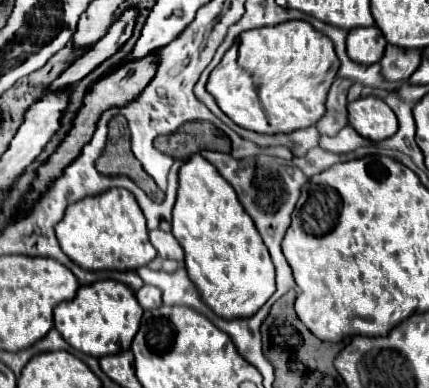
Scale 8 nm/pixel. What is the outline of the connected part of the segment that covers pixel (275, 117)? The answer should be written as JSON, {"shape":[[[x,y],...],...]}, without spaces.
{"shape":[[[307,21],[245,31],[211,71],[207,91],[237,125],[257,133],[291,133],[315,125],[325,115],[329,87],[339,61],[329,37]]]}

